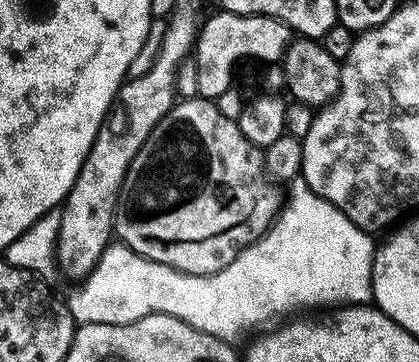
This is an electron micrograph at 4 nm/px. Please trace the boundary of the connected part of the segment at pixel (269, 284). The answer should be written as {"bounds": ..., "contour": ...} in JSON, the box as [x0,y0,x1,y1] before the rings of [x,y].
{"bounds":[74,176,374,339],"contour":[[[298,176],[290,183],[292,189],[292,202],[280,211],[276,220],[273,221],[271,229],[264,236],[258,238],[253,245],[248,245],[234,259],[234,263],[230,263],[222,271],[217,273],[207,273],[207,275],[194,275],[193,273],[180,273],[177,269],[166,267],[157,261],[146,259],[142,255],[138,255],[132,249],[125,248],[123,250],[124,257],[112,257],[113,255],[105,255],[100,258],[98,266],[98,278],[100,277],[100,285],[96,285],[93,289],[88,289],[76,301],[76,309],[74,313],[75,320],[80,323],[90,325],[125,325],[126,323],[134,323],[138,319],[142,319],[151,313],[165,313],[171,317],[177,317],[186,322],[190,327],[194,327],[198,331],[206,331],[215,337],[225,339],[233,339],[243,331],[247,325],[256,325],[259,321],[264,321],[267,317],[272,317],[275,313],[282,313],[286,309],[292,309],[295,305],[330,305],[334,301],[336,303],[351,303],[354,305],[363,305],[373,300],[372,295],[372,258],[374,256],[374,244],[367,232],[359,229],[357,225],[347,217],[340,209],[335,209],[332,204],[324,197],[320,197],[314,190],[304,182],[303,176]]]}

